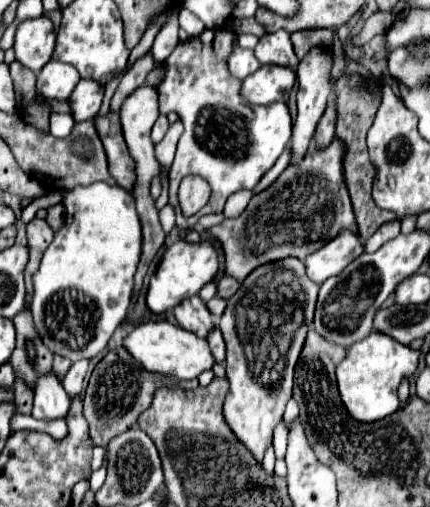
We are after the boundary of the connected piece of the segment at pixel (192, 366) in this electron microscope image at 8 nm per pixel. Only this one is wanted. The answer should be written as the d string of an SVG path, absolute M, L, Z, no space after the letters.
M156 320L156 322L144 322L136 326L122 344L128 354L138 360L148 372L164 374L164 376L176 376L176 378L198 378L200 372L210 370L214 364L214 356L210 352L210 346L206 340L194 336L192 332L186 332L184 328L170 324L168 320Z

